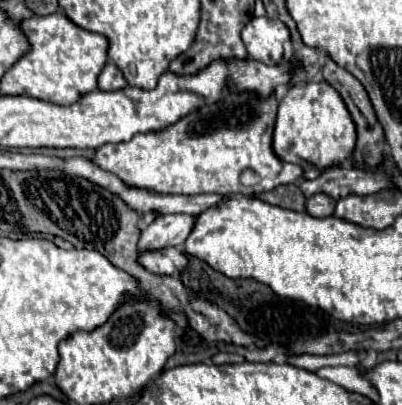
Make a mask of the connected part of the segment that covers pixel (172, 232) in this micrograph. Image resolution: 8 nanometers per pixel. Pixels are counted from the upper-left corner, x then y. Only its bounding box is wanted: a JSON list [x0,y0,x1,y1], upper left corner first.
[138,215,196,251]

